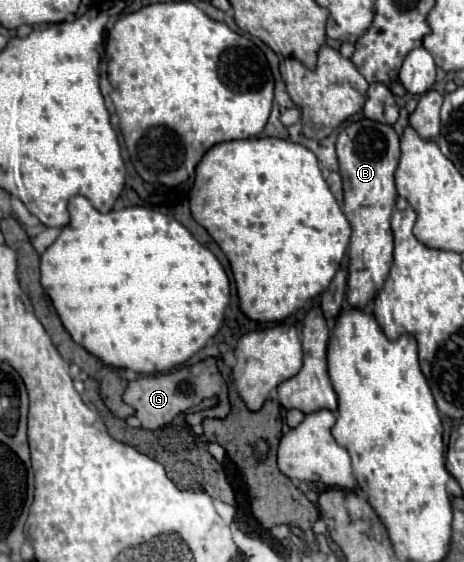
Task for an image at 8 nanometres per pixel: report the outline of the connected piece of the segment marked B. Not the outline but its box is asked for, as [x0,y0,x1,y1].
[337,119,399,309]

